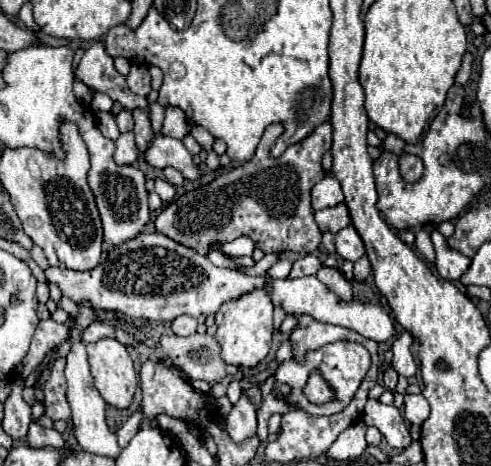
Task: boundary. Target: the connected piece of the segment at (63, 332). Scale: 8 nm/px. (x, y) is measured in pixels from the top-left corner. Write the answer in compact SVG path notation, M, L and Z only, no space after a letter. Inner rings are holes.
M52 318L40 322L40 324L36 326L34 336L32 336L30 350L28 350L24 362L22 362L20 368L18 368L20 378L26 378L26 376L44 360L44 356L46 356L52 348L60 346L60 344L66 342L66 340L68 340L68 326L66 326L66 324L58 324L58 322L54 322Z

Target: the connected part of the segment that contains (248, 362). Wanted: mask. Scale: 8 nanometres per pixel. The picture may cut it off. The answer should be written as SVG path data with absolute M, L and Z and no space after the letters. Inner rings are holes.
M258 288L248 294L242 294L236 300L224 302L216 312L216 326L218 326L216 340L222 346L224 362L250 368L256 366L260 360L264 360L270 352L270 344L274 336L272 316L274 316L274 304L266 288Z

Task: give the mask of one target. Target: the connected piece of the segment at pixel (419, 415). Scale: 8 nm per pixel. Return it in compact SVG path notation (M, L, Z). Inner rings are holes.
M406 394L404 396L404 416L412 422L412 424L422 424L424 418L428 418L428 400L422 394Z

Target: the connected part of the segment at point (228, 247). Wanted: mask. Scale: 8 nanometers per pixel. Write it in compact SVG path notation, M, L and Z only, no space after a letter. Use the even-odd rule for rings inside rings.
M238 236L232 242L226 242L222 246L222 252L228 256L252 256L254 252L254 242L248 236Z

